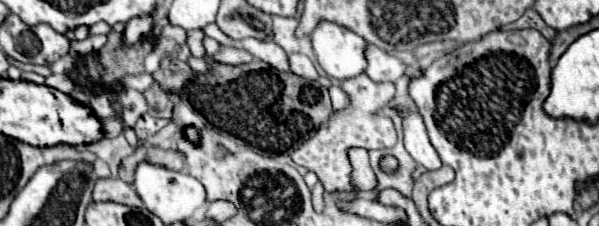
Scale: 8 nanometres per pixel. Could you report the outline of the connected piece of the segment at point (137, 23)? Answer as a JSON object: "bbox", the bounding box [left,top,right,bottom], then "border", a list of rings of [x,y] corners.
{"bbox":[125,18,153,44],"border":[[[131,18],[125,28],[125,44],[135,44],[153,30],[153,18]]]}

